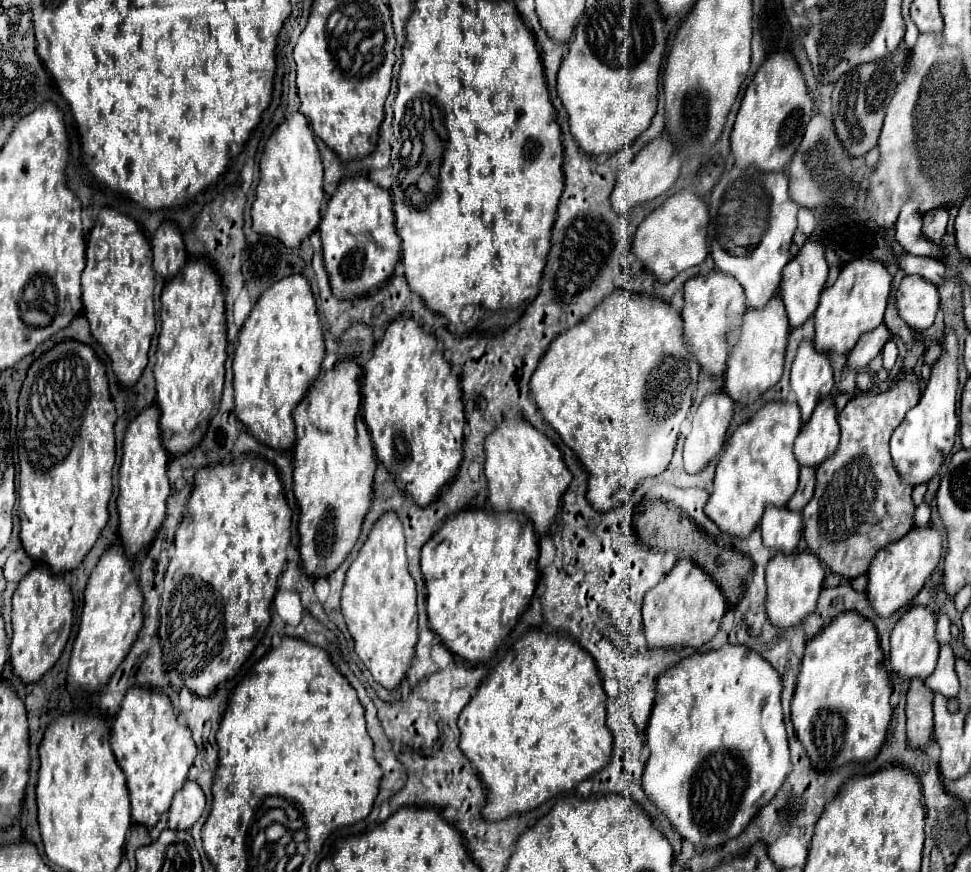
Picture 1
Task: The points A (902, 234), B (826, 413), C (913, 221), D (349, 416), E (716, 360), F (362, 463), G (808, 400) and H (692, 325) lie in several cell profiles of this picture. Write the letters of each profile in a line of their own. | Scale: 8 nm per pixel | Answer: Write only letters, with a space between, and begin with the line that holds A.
A C
B
D F
E H
G

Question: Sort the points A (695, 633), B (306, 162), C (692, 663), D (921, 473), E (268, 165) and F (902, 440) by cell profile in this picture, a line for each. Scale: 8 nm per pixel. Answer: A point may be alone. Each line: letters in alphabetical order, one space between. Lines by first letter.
A
B E
C
D F

